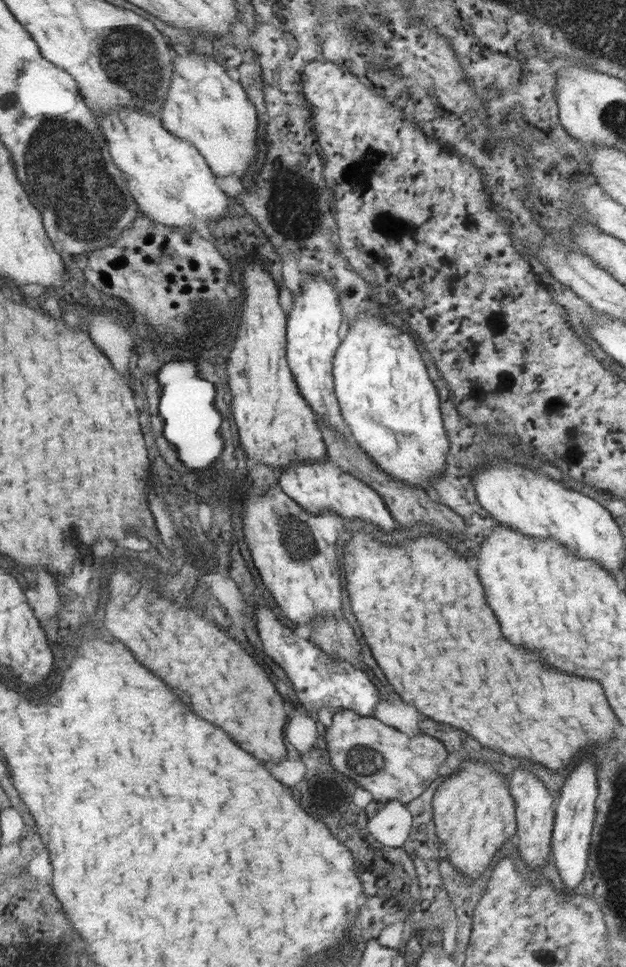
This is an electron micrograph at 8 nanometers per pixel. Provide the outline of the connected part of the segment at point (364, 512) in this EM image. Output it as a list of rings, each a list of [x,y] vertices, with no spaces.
[[[332,457],[328,458],[328,461],[306,461],[306,463],[290,465],[279,475],[281,487],[310,513],[322,513],[332,509],[340,513],[343,518],[357,518],[371,522],[383,532],[394,528],[394,518],[390,516],[391,511],[385,505],[385,499],[357,475],[342,469]]]

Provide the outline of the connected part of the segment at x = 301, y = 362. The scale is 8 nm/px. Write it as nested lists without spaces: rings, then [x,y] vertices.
[[[304,274],[306,289],[300,296],[293,299],[292,314],[289,315],[289,359],[294,375],[302,393],[309,399],[310,405],[316,411],[317,418],[328,421],[332,429],[344,433],[350,444],[355,439],[350,432],[345,415],[342,412],[341,402],[337,395],[337,379],[335,368],[338,353],[341,352],[342,324],[344,324],[345,310],[341,304],[341,294],[337,286],[326,275]]]

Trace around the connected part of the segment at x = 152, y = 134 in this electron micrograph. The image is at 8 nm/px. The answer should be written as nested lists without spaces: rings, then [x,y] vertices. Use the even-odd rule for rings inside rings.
[[[138,107],[98,113],[98,120],[109,139],[115,162],[129,176],[143,214],[174,228],[192,228],[198,220],[221,222],[234,200],[218,184],[218,176],[193,142],[175,135],[156,116],[140,112]]]

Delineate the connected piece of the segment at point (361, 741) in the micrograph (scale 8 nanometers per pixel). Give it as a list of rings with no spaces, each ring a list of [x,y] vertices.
[[[350,709],[335,715],[326,740],[338,771],[348,778],[356,778],[357,785],[366,789],[375,802],[385,804],[398,799],[406,805],[421,796],[438,779],[438,766],[446,760],[446,750],[436,738],[426,734],[404,736],[381,719],[361,716]]]

